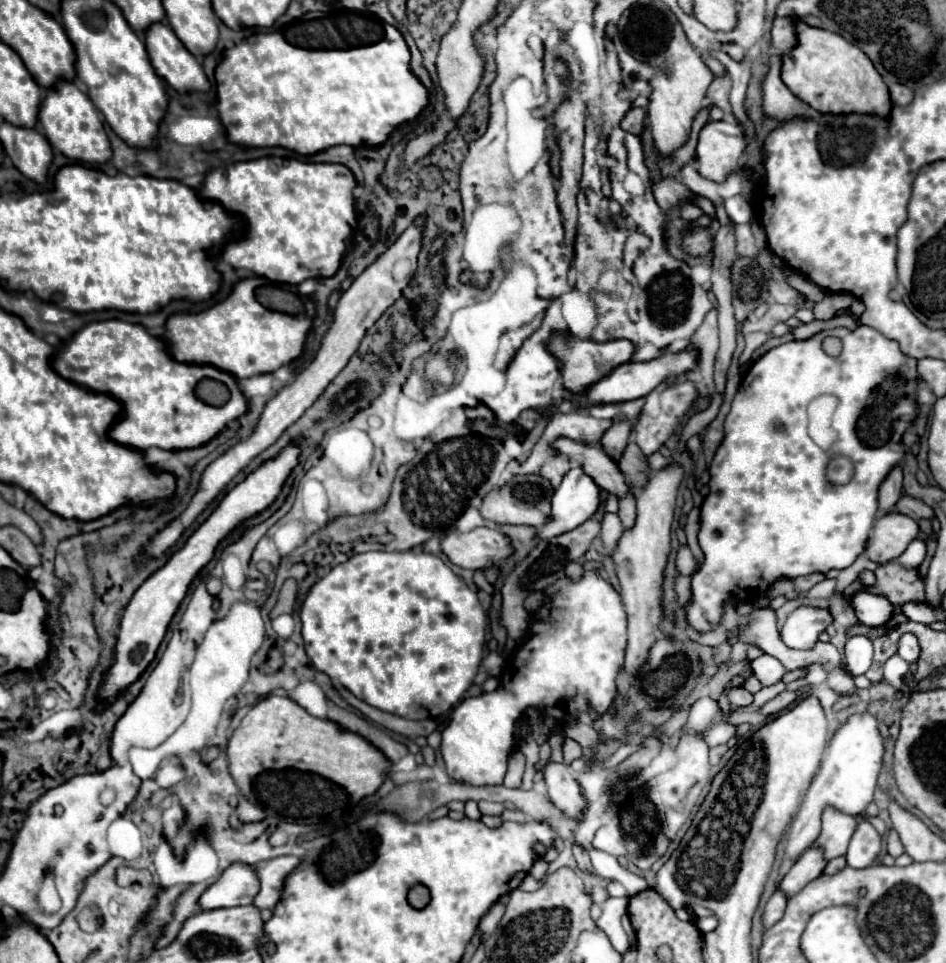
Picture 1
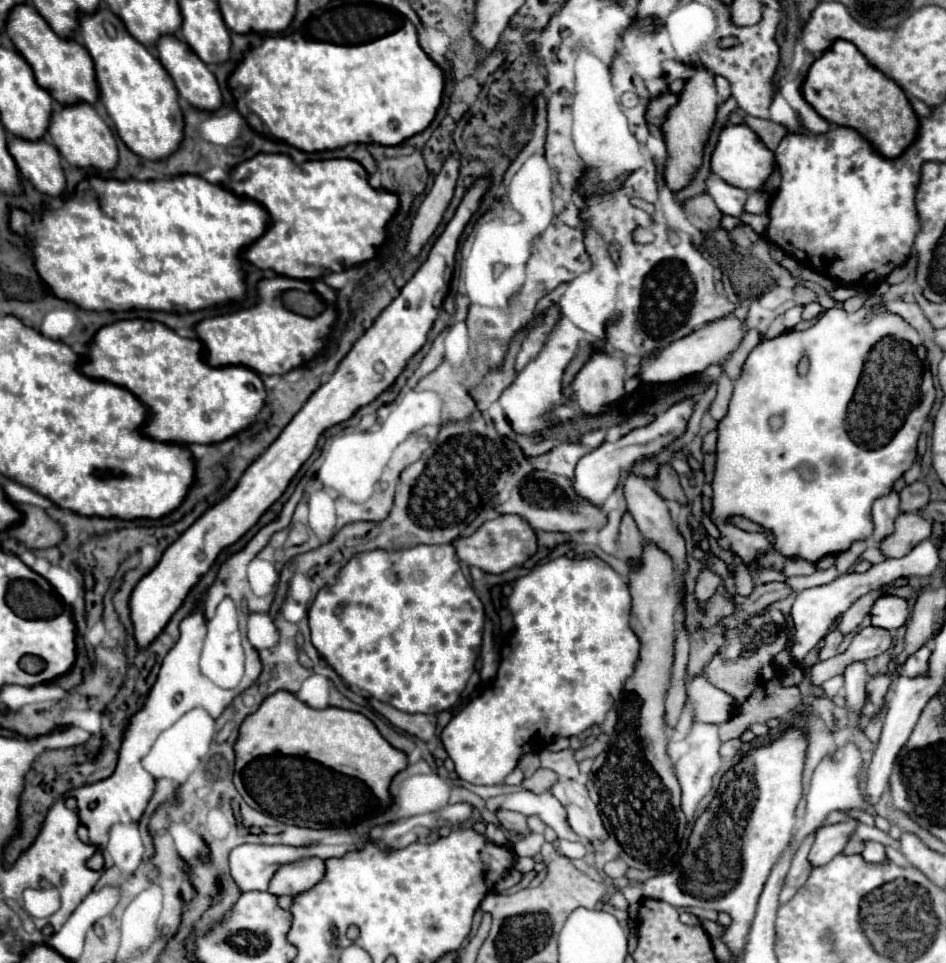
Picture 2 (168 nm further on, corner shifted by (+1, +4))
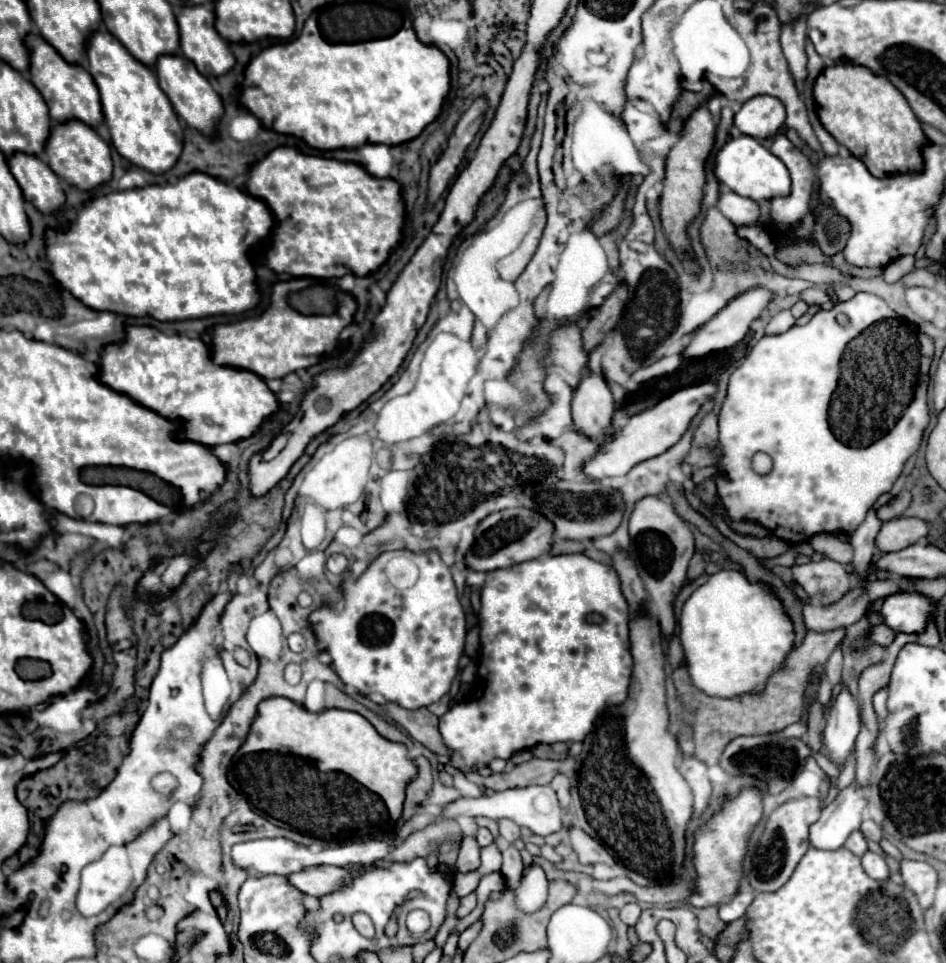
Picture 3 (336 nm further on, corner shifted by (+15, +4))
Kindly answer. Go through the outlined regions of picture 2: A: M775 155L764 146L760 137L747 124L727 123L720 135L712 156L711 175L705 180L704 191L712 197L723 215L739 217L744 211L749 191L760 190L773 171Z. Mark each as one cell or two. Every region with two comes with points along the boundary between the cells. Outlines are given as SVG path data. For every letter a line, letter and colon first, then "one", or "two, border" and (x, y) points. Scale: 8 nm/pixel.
A: two, border (711, 175), (715, 174), (727, 183), (740, 187), (747, 192)

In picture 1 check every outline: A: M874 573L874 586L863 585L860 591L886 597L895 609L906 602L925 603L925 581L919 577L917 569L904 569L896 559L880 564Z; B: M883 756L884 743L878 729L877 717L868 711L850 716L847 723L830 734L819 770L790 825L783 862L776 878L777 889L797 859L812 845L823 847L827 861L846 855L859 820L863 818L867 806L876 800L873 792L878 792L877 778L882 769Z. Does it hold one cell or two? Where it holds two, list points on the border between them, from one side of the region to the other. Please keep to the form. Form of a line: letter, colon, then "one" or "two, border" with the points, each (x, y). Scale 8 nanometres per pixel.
A: one
B: two, border (859, 819), (855, 815), (827, 808), (821, 814), (821, 828), (813, 842), (814, 844)

